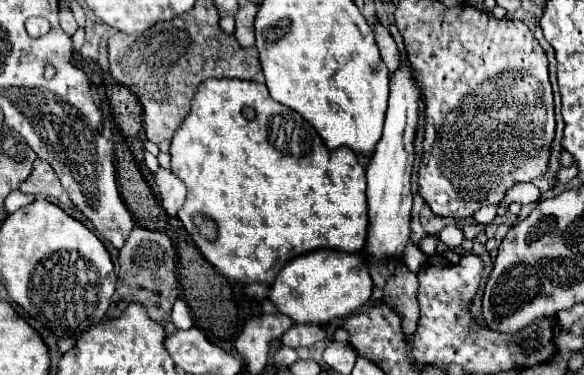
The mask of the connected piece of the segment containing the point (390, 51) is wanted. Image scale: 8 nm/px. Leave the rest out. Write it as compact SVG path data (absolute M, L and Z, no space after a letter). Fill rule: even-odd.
M376 19L374 23L374 35L376 35L376 45L380 49L380 57L388 67L388 73L392 77L392 73L400 67L400 57L398 57L398 47L390 35L390 31Z

